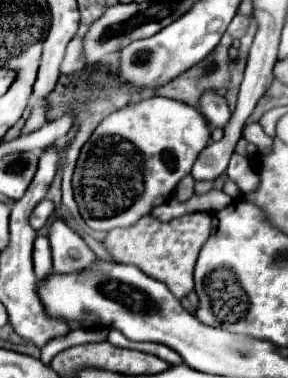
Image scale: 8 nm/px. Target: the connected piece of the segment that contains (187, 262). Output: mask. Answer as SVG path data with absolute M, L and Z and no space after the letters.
M189 213L169 223L161 223L145 215L131 227L113 229L105 239L107 251L113 255L117 263L129 263L139 267L145 275L165 283L175 297L185 297L193 291L193 269L197 255L203 243L209 239L211 231L211 215L209 213Z

